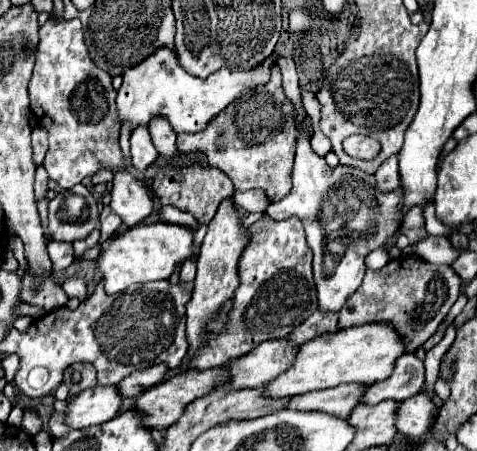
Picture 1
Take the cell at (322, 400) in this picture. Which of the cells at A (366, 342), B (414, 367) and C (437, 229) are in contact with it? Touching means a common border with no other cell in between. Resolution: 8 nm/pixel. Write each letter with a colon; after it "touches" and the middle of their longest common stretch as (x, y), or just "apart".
A: touches (330, 387)
B: touches (364, 394)
C: apart

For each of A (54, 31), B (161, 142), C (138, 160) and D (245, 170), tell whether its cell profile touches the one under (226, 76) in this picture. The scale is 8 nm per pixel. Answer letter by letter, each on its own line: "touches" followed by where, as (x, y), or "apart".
A: touches (116, 107)
B: touches (166, 120)
C: touches (138, 125)
D: touches (229, 104)

